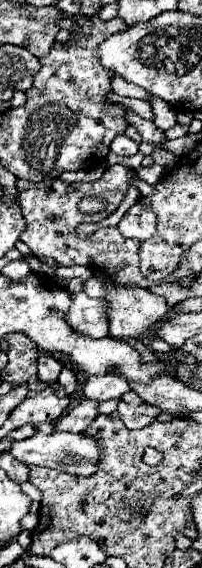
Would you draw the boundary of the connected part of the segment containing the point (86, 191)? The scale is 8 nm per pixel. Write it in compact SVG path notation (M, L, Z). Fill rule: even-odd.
M111 165L101 179L93 183L73 183L67 185L59 177L41 181L41 183L31 183L17 179L17 197L19 205L23 211L23 217L27 221L27 229L21 235L21 241L31 249L33 255L37 257L47 257L59 265L85 265L95 273L109 273L115 277L117 285L137 285L137 287L151 287L153 281L145 281L145 277L139 271L139 257L137 249L139 243L137 239L127 239L119 233L117 227L103 227L91 233L87 239L81 239L77 235L77 225L81 223L91 223L99 221L105 217L103 213L81 213L77 209L79 201L85 197L101 197L107 207L111 207L111 213L121 205L127 189L129 189L129 179L133 177L133 171L125 165Z

